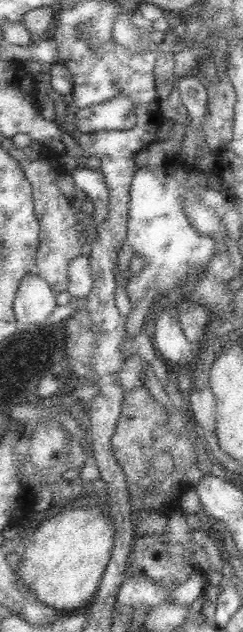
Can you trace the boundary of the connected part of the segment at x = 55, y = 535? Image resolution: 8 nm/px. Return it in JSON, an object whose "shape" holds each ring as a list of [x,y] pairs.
{"shape":[[[72,506],[40,520],[37,530],[23,539],[24,551],[16,570],[20,584],[37,602],[57,608],[75,610],[85,606],[96,595],[110,550],[115,540],[115,527],[101,508]]]}

